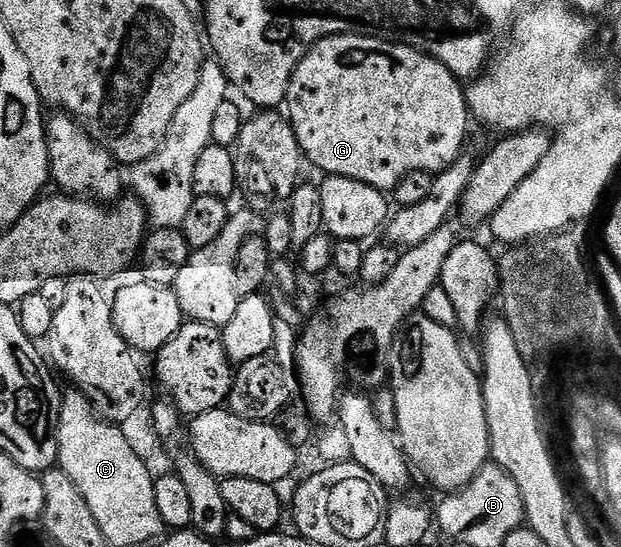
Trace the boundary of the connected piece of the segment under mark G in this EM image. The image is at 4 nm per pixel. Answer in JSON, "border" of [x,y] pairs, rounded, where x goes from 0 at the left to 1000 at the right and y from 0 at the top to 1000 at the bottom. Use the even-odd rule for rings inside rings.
{"border":[[[552,62],[549,66],[523,66],[512,73],[493,97],[477,121],[477,128],[467,144],[464,172],[457,192],[464,207],[464,218],[475,238],[475,249],[481,256],[481,267],[488,287],[499,293],[530,322],[552,322],[557,327],[570,327],[573,333],[589,335],[596,342],[609,344],[617,353],[626,353],[644,329],[665,314],[707,316],[717,307],[725,307],[746,283],[744,269],[750,263],[750,239],[760,229],[760,214],[755,197],[750,196],[750,170],[736,139],[729,139],[699,102],[689,102],[671,88],[662,88],[659,80],[630,77],[612,66],[585,66],[581,62]]]}

